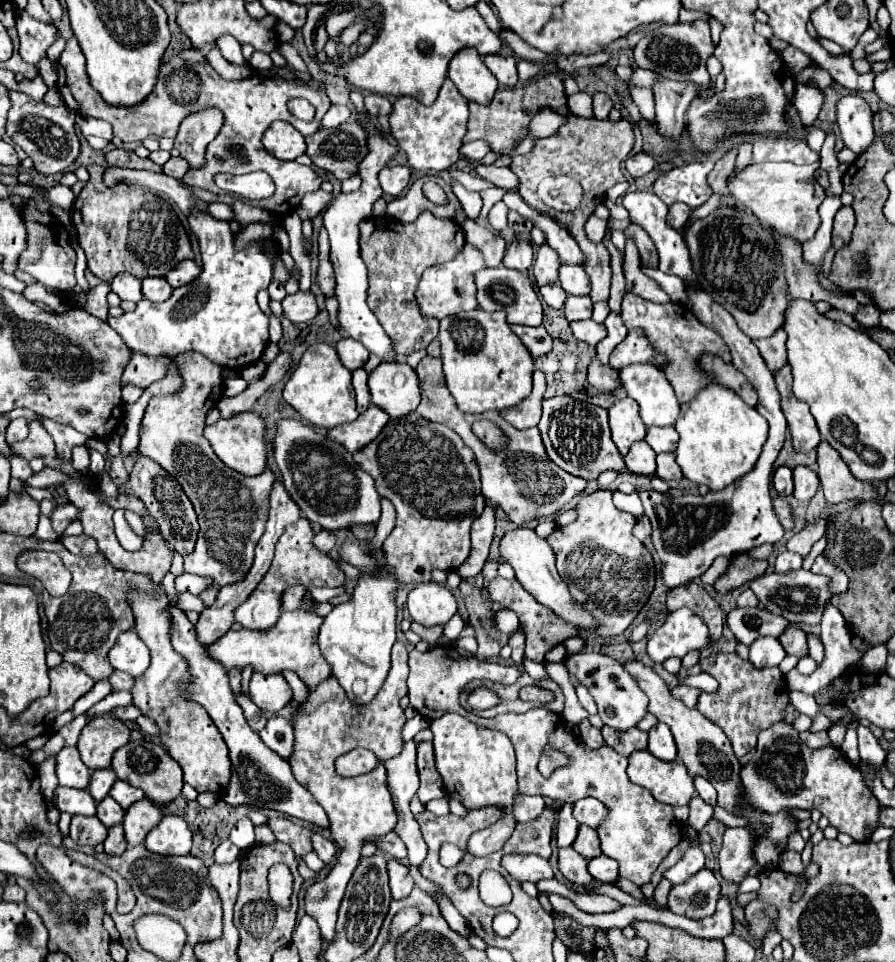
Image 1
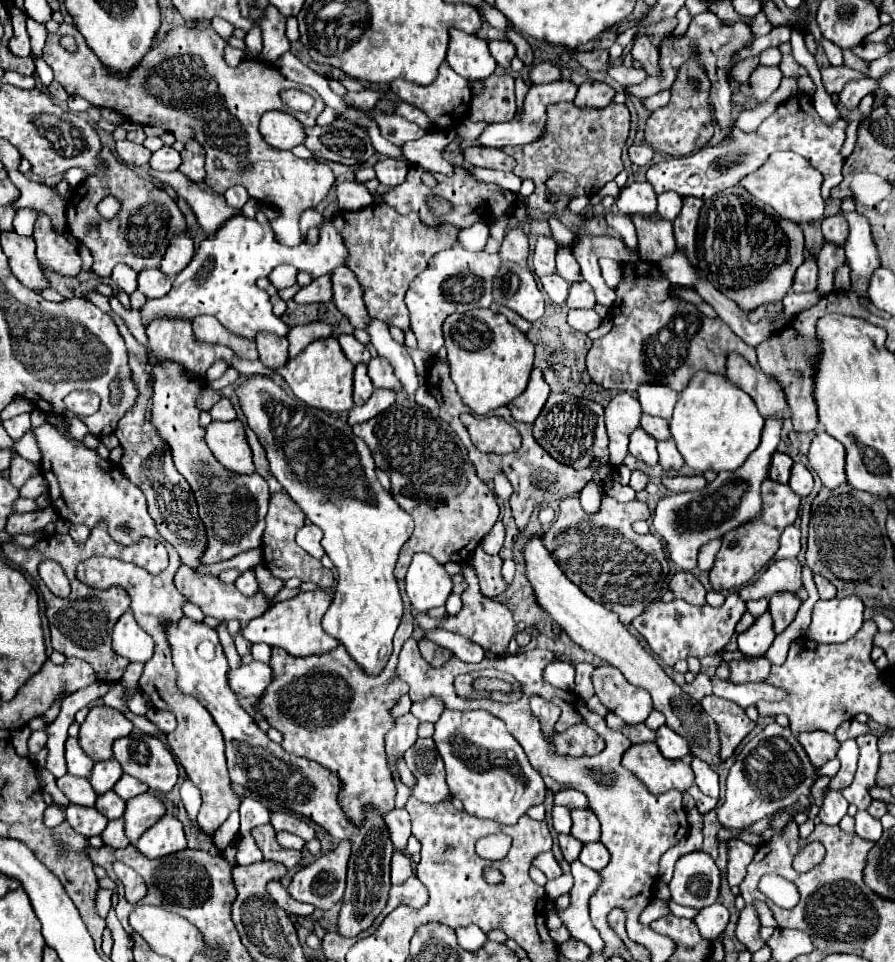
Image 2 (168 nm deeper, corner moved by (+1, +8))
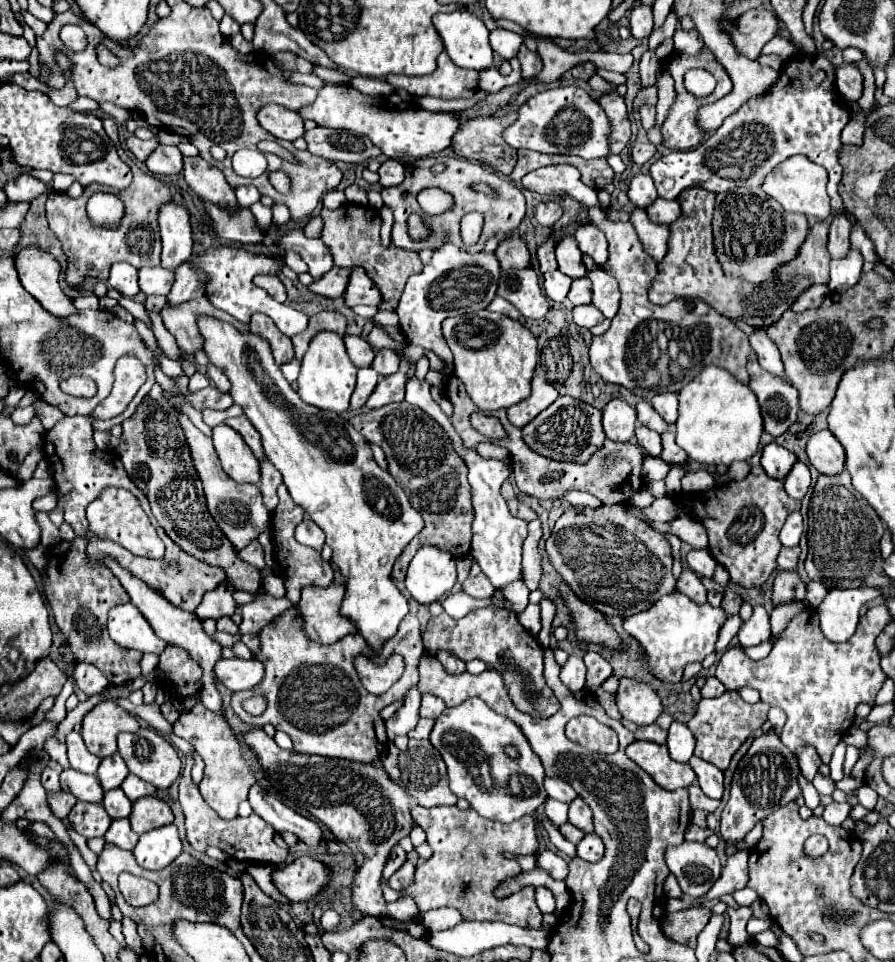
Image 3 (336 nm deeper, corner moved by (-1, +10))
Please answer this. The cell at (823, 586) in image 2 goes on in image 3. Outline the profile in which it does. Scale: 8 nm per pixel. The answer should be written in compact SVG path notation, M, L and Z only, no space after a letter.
M811 581L807 585L807 597L803 599L803 603L805 603L805 607L815 609L815 607L819 607L819 603L823 601L825 595L827 595L827 589L819 581Z

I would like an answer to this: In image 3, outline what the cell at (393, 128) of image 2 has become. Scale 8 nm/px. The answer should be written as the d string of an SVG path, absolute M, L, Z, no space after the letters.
M325 83L319 89L319 95L313 103L299 109L303 119L311 119L321 127L347 129L353 133L367 135L373 145L377 145L389 159L421 159L435 153L441 153L451 145L451 137L459 127L455 113L443 111L425 111L415 103L391 103L383 97L363 95L351 85L345 83Z

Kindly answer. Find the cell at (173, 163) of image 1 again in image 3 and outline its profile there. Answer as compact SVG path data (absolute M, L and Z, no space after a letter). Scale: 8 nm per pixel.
M159 145L147 157L145 165L155 175L177 175L183 169L183 155L173 145Z

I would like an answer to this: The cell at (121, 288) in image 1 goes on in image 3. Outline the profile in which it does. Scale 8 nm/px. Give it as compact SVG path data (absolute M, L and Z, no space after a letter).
M115 263L111 267L109 279L107 283L117 289L119 293L127 295L127 297L135 297L139 293L139 285L137 285L137 269L129 263Z

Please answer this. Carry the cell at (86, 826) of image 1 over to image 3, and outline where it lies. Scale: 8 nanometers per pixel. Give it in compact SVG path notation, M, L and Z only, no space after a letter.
M77 803L69 813L71 827L85 839L103 837L111 825L111 817L101 803Z

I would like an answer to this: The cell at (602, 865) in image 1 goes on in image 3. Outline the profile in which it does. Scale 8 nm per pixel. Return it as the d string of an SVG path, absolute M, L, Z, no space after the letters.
M587 833L579 843L577 843L577 857L585 861L599 861L603 855L603 843L595 833Z

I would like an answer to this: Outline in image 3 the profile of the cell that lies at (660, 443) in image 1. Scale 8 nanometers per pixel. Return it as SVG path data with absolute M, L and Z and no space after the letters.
M641 401L641 403L635 405L635 409L637 409L637 421L639 421L641 425L645 425L645 427L657 431L657 433L663 433L663 431L669 429L669 427L665 425L665 421L661 419L661 415L657 415L657 411L653 409L651 403Z

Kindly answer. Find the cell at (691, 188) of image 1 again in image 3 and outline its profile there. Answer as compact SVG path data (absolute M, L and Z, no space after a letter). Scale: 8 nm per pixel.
M795 53L795 57L791 57L785 63L785 69L781 69L777 81L773 83L773 87L759 95L753 97L749 101L745 101L733 115L729 115L723 125L715 131L715 135L707 137L703 143L699 143L697 149L691 151L671 151L669 155L663 155L661 159L657 159L651 165L651 177L655 181L655 187L659 191L659 197L663 199L675 199L683 189L687 187L705 187L713 193L725 193L731 191L735 187L761 187L765 177L787 157L791 155L805 155L809 157L813 163L821 165L827 169L829 179L833 183L829 183L829 197L831 197L831 207L839 213L843 213L849 223L851 223L851 249L857 249L865 261L877 263L877 253L873 247L873 241L867 237L867 233L863 231L863 227L859 225L859 221L845 209L843 199L839 195L839 181L841 181L841 165L837 161L837 149L841 145L839 135L843 131L843 127L849 123L851 113L843 107L845 99L835 91L835 65L825 57L825 55L803 55L803 53Z

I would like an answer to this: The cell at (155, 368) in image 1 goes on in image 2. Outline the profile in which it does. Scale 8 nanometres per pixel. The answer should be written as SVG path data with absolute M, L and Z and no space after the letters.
M153 321L147 327L147 347L151 349L151 355L155 355L157 361L175 359L175 361L181 361L183 365L187 365L189 369L197 369L203 375L211 367L211 363L217 361L217 359L225 359L241 375L269 373L261 361L243 361L229 347L219 347L219 345L211 345L211 343L205 343L205 341L199 341L195 337L195 333L193 333L193 327L187 321Z

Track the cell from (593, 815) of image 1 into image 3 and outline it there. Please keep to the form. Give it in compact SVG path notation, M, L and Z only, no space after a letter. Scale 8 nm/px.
M545 777L545 791L547 791L549 797L563 801L563 803L571 803L571 799L577 797L573 787L559 777Z

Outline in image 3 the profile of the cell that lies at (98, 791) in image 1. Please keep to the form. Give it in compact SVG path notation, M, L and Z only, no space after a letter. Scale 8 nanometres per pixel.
M115 753L115 755L111 755L111 757L105 757L105 759L101 761L99 769L97 769L97 779L99 779L103 791L117 789L117 787L125 781L127 775L129 775L127 765L125 765L125 761L121 759L119 753Z

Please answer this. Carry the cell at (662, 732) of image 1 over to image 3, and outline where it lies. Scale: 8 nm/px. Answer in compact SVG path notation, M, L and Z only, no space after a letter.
M673 721L671 727L669 727L667 747L669 747L669 753L675 761L689 763L689 759L693 757L693 749L695 749L695 737L689 731L687 725L683 725L679 721Z

